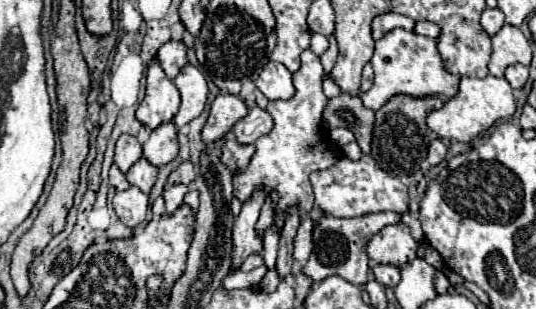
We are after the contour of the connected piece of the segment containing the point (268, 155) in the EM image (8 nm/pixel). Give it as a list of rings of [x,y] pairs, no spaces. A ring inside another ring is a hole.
[[[312,50],[302,52],[302,68],[292,74],[296,94],[290,100],[268,102],[268,112],[274,118],[274,128],[270,134],[256,140],[256,154],[246,168],[234,172],[234,196],[240,202],[248,202],[258,190],[266,194],[266,200],[256,222],[256,234],[264,240],[268,228],[284,228],[290,208],[298,206],[300,214],[308,214],[314,206],[314,194],[310,184],[310,174],[316,170],[326,170],[340,160],[340,150],[332,144],[326,128],[322,126],[322,110],[328,104],[322,92],[322,82],[328,76],[320,64],[320,56]],[[272,192],[278,192],[278,202],[272,200]]]

